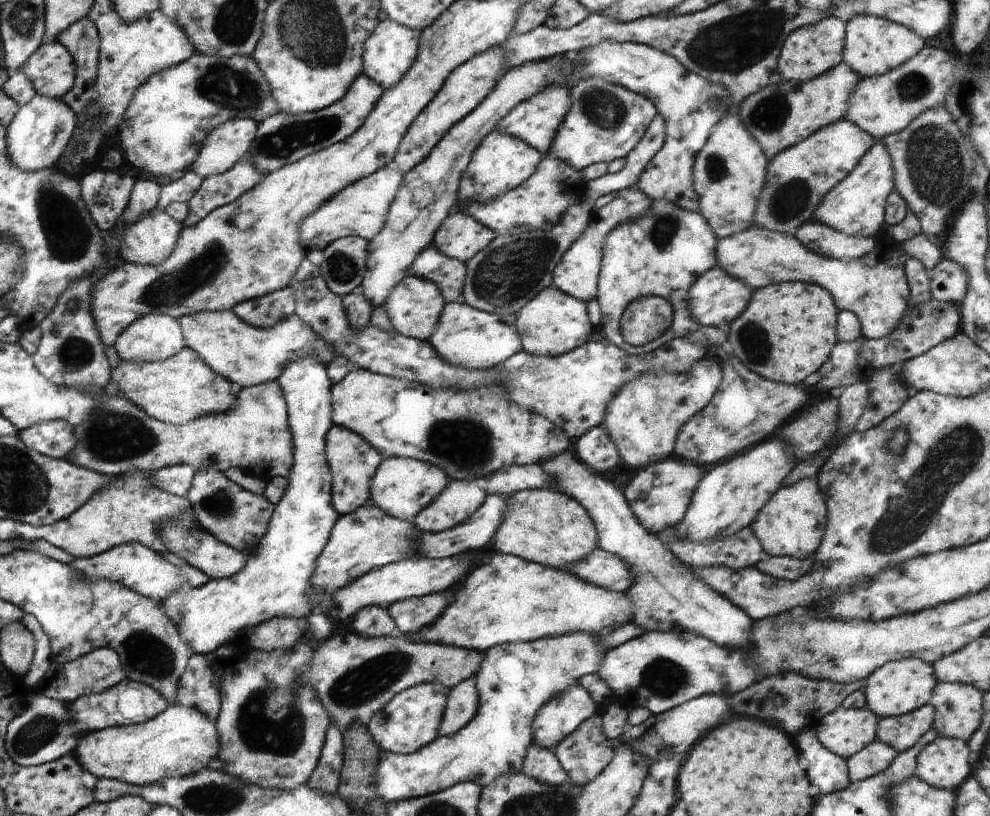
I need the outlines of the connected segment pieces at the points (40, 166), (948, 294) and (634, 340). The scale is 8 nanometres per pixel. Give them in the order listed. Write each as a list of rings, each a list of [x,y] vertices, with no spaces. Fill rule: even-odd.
[[[40,95],[19,107],[19,112],[7,126],[8,154],[24,172],[54,169],[62,152],[74,139],[78,116],[63,99],[49,99]]]
[[[946,258],[940,259],[938,264],[930,270],[930,290],[937,301],[949,301],[960,304],[966,296],[967,272],[957,262]]]
[[[662,297],[633,300],[621,316],[621,335],[634,346],[644,346],[662,336],[673,323],[672,305]]]

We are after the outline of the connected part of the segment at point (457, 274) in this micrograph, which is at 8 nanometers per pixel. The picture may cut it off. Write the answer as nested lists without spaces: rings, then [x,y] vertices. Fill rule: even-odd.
[[[432,244],[416,257],[409,275],[431,280],[440,289],[445,302],[454,303],[463,291],[466,266],[461,260],[442,254]]]

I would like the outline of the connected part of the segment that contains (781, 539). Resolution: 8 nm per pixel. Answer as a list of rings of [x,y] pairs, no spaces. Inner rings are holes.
[[[816,478],[802,479],[792,486],[780,487],[771,499],[760,509],[759,515],[750,524],[752,532],[762,545],[765,555],[770,557],[794,557],[805,559],[814,556],[827,527],[828,511],[824,493],[817,485]]]

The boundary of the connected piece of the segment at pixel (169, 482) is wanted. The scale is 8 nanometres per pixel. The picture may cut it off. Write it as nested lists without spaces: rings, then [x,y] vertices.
[[[187,464],[174,465],[163,467],[153,475],[152,482],[159,489],[164,489],[173,495],[186,497],[192,488],[196,470]]]

